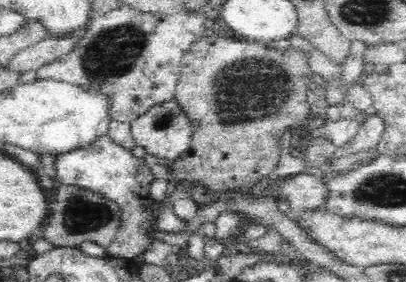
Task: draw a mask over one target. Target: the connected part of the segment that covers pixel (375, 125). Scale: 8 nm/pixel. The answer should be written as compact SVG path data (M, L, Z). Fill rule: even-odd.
M378 114L372 115L364 123L361 123L356 136L351 142L343 147L338 147L332 154L332 158L346 158L346 156L358 156L362 152L376 150L385 126L382 117Z

